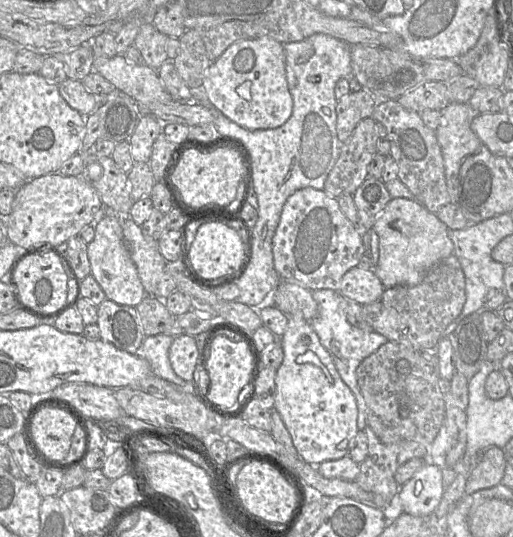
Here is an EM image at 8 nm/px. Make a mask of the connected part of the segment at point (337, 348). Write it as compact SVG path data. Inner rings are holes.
M317 289L312 290L312 296L318 305L318 313L310 321L311 326L318 335L323 347L330 354L341 379L352 391L358 409L358 431L363 430L367 426L366 404L358 385L356 369L366 357L374 353L388 340L385 336L375 331L363 331L352 326L339 306L339 291Z

